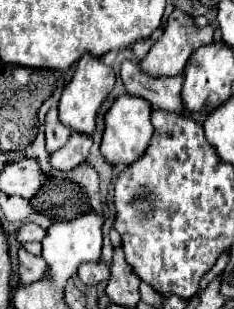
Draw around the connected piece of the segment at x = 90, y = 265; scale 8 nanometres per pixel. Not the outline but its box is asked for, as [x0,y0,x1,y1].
[77,262,109,286]

